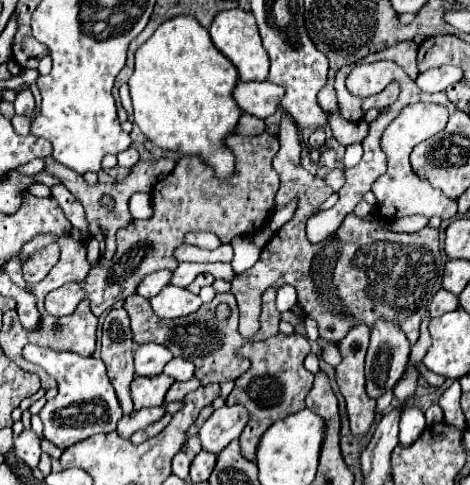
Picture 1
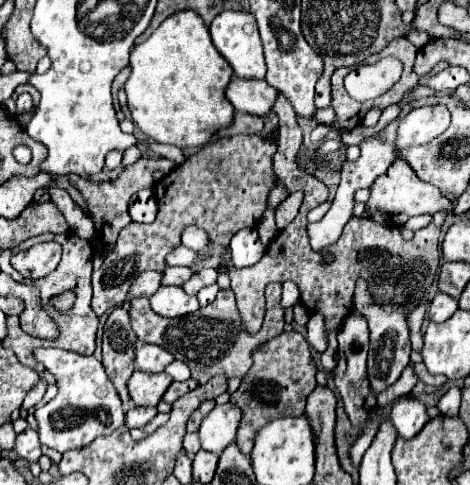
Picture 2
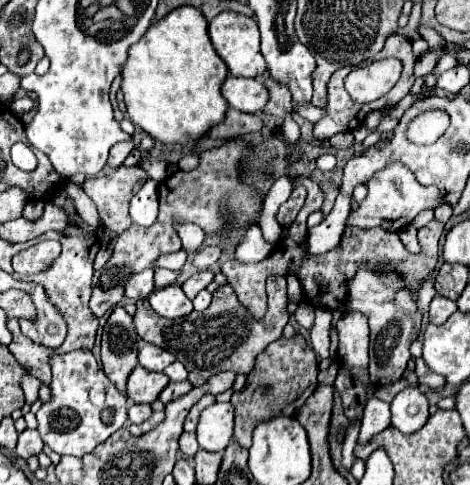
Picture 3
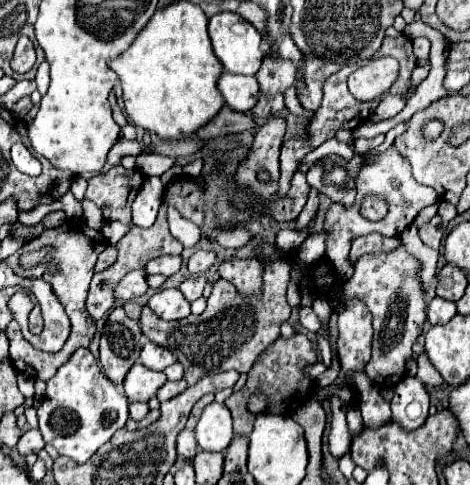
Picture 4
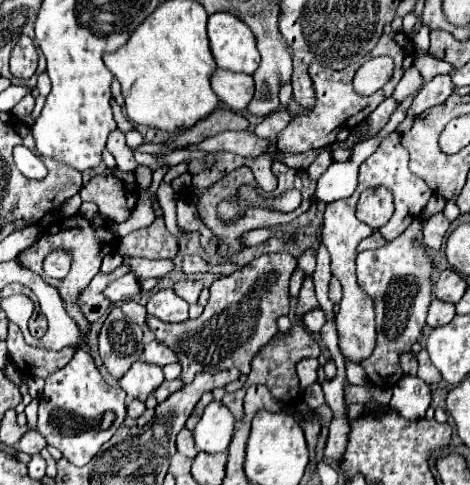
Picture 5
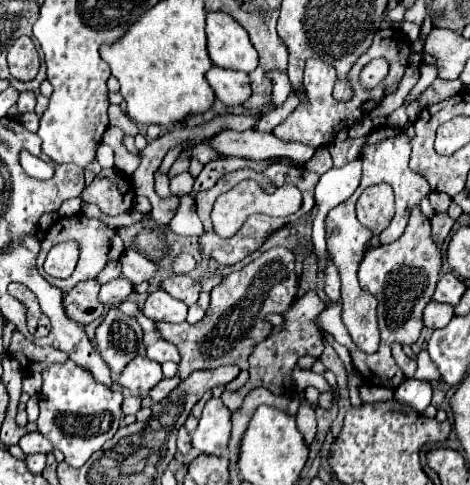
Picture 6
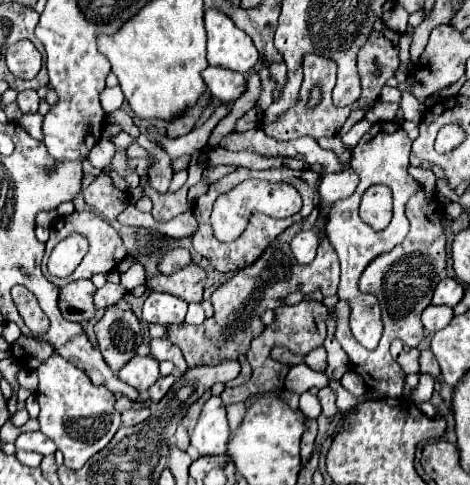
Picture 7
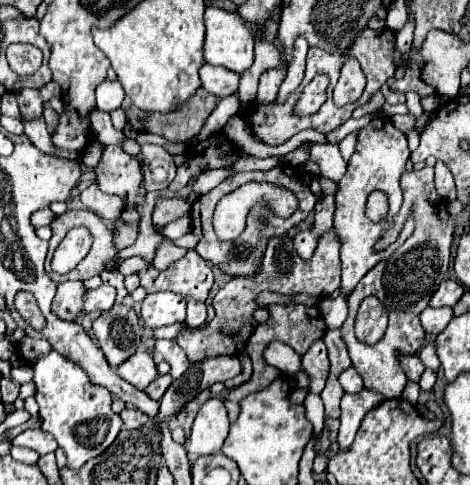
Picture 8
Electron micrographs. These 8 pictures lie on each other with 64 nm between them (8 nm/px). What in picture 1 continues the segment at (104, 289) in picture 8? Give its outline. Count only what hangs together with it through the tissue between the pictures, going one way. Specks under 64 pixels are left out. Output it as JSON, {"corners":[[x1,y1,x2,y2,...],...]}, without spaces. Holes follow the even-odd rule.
{"corners":[[160,270,160,272,152,272,148,274,142,282,140,282,140,288,136,290,140,296,144,298,154,298,162,288,166,288,172,280,172,272,170,270]]}

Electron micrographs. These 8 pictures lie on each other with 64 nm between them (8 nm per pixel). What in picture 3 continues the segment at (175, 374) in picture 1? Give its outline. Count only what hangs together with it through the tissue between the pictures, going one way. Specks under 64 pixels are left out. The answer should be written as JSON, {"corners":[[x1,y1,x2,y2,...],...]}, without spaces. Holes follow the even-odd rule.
{"corners":[[174,362,170,366,164,368,164,374,170,376,170,380,186,380,188,378,188,370,184,368,182,362]]}

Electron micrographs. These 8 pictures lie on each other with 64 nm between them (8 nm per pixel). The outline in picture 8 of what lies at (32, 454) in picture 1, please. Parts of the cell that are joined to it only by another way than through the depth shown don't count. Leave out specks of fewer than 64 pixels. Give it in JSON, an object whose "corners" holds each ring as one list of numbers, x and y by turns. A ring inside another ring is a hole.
{"corners":[[26,430,22,434,18,434,14,440,12,440,14,446,24,446,24,448,30,448,30,450,36,450,38,454,48,454,48,452,56,452,58,444,54,440,52,434,44,432,44,430]]}

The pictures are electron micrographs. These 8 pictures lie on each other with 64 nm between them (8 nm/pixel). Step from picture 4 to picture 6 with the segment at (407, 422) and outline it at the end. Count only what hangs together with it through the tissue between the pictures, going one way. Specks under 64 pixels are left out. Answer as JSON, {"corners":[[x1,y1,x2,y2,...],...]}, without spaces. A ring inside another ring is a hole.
{"corners":[[404,378,404,382,394,390,394,400,416,410,422,414,432,398,432,386,430,382,416,380,416,378]]}

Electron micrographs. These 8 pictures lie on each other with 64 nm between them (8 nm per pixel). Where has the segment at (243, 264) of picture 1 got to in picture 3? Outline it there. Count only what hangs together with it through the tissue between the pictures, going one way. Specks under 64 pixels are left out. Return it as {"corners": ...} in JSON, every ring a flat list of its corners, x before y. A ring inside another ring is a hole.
{"corners":[[248,226,240,242,236,244,236,260,238,262,258,262,268,256,268,252,274,248,274,244,268,244,262,240,262,232,258,226]]}

